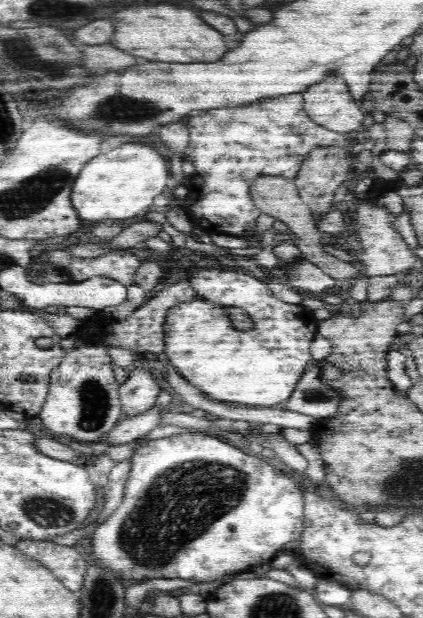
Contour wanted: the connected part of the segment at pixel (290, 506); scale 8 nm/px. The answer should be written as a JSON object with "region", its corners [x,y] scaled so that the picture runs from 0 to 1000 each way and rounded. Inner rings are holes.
{"region":[[[423,702],[400,709],[371,709],[326,725],[310,739],[310,764],[298,773],[293,801],[286,816],[248,840],[248,845],[227,851],[217,862],[210,883],[210,898],[225,909],[243,917],[272,924],[296,943],[340,940],[348,937],[437,937],[463,942],[499,942],[522,937],[525,932],[577,922],[598,922],[603,916],[638,913],[641,906],[667,893],[669,883],[683,877],[702,875],[719,861],[719,812],[714,788],[683,765],[655,764],[624,741],[603,735],[582,735],[565,725],[487,702]]]}

